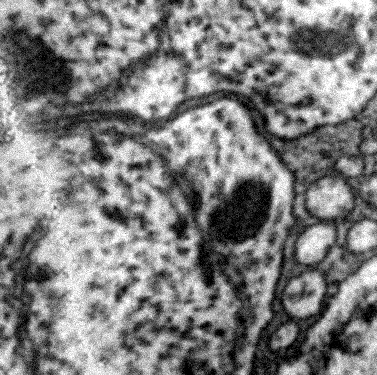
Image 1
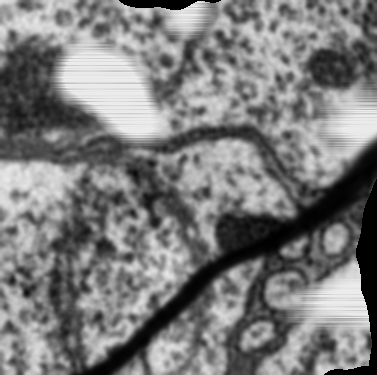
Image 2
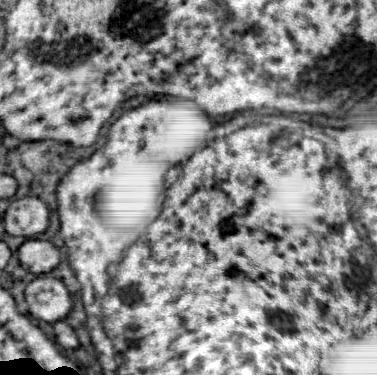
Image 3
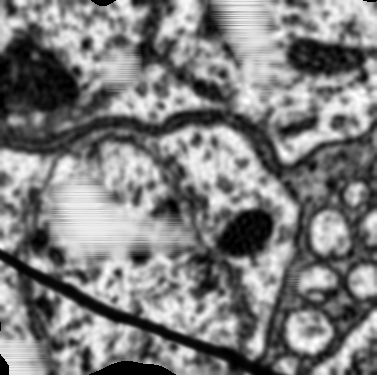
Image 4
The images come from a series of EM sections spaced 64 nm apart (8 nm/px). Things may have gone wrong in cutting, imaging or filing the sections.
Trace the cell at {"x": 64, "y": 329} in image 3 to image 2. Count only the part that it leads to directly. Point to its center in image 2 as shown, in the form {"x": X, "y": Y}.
{"x": 260, "y": 334}

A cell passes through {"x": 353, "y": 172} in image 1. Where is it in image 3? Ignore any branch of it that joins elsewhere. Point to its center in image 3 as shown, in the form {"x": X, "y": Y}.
{"x": 2, "y": 187}

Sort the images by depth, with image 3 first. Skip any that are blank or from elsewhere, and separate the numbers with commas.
3, 4, 1, 2

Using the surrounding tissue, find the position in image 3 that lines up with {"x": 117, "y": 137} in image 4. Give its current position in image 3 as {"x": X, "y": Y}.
{"x": 251, "y": 131}

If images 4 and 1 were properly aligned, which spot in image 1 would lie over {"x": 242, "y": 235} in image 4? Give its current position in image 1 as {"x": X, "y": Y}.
{"x": 240, "y": 213}

